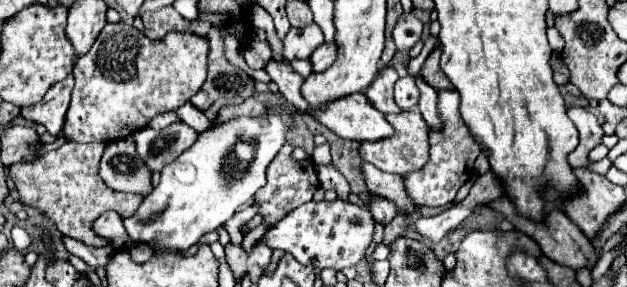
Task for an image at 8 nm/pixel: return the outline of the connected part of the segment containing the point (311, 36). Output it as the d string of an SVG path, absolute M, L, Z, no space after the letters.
M312 23L304 29L292 27L288 35L284 37L284 59L294 61L294 59L308 59L312 51L324 43L324 33L322 29Z

